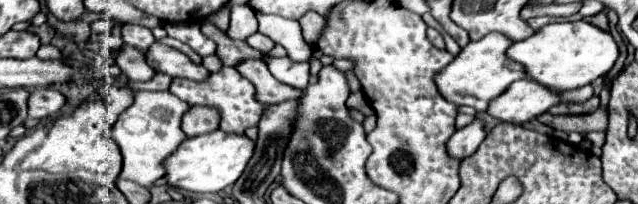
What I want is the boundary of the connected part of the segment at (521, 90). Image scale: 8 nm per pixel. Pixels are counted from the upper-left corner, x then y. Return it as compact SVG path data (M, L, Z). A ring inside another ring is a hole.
M534 79L514 81L500 97L492 101L488 113L500 121L508 123L526 123L546 113L558 103L584 103L592 97L592 85L584 85L572 91L554 91L536 83Z

